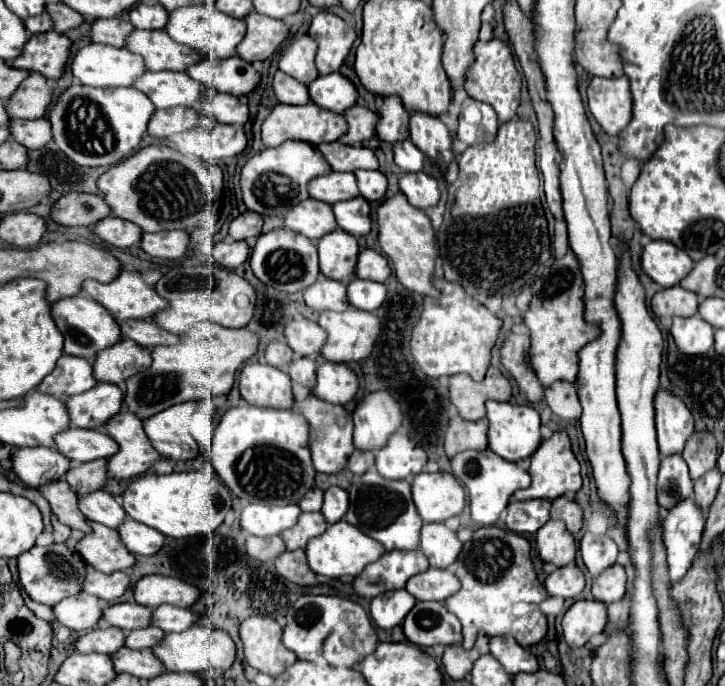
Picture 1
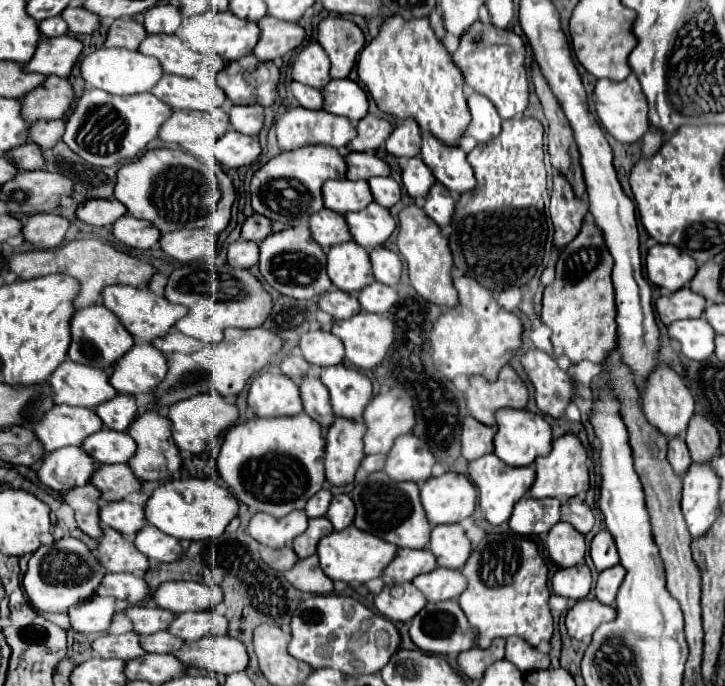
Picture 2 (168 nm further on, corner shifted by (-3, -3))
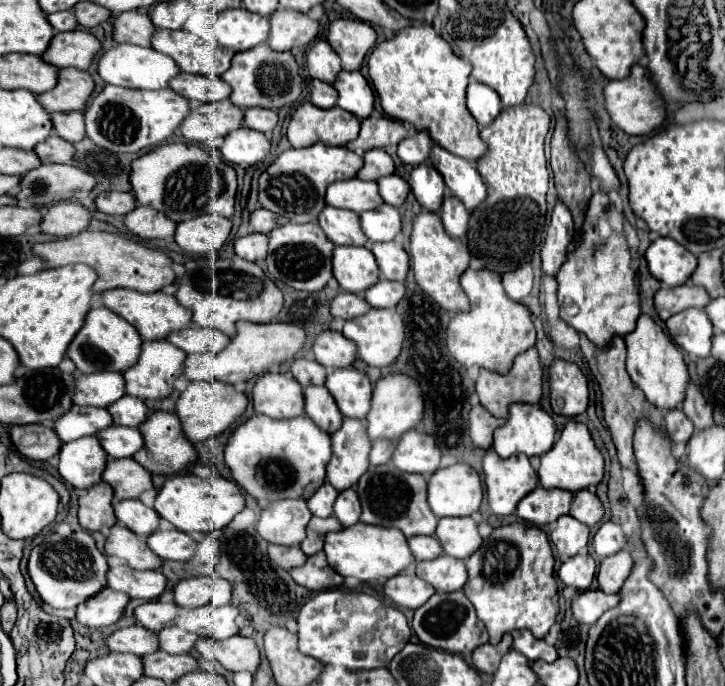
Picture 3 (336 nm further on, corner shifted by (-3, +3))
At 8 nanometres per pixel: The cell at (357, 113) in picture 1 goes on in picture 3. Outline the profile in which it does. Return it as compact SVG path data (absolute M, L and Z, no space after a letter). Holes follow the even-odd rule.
M368 116L362 120L362 128L356 140L348 142L348 150L356 152L356 154L364 154L366 150L372 148L384 148L390 144L398 144L400 140L404 140L408 136L406 128L402 126L402 122L392 120L388 116Z

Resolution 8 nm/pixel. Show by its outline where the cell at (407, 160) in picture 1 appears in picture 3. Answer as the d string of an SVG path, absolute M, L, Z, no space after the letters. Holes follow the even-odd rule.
M422 162L414 166L414 170L410 172L408 184L422 208L430 212L438 212L446 186L444 186L440 172L436 172L436 168L430 162Z

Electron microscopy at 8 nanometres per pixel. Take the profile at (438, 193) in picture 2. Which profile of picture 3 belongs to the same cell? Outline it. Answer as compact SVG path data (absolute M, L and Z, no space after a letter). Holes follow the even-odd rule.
M446 192L442 208L440 208L440 218L450 236L464 238L464 228L468 228L468 216L470 214L466 212L464 204L456 196Z

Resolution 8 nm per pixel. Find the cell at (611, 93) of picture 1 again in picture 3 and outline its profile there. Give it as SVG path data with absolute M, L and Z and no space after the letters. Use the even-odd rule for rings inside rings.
M642 64L632 66L628 78L612 80L604 86L604 106L606 106L610 120L630 136L650 134L666 118L666 106L660 100L660 96L656 96L656 88L652 88L648 68L644 68Z

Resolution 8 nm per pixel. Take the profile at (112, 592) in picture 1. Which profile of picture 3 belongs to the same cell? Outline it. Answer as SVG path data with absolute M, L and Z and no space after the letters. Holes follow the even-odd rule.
M128 566L110 568L106 574L106 586L124 592L130 598L154 600L166 588L166 578L156 570L132 570Z

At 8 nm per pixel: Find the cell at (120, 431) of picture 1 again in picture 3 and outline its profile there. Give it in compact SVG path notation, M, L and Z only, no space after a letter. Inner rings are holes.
M160 410L148 412L146 420L140 424L138 430L142 432L144 448L136 452L132 458L138 464L142 464L148 472L172 476L172 474L178 474L182 468L186 468L190 462L196 462L196 448L192 448L190 440L186 440L186 436L180 432L180 422L174 414L160 412Z

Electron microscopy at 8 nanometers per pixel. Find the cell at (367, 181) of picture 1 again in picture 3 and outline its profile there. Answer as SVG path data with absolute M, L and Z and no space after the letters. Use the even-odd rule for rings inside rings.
M390 174L390 176L384 176L384 178L376 180L376 182L378 182L380 196L382 196L382 200L384 200L386 204L390 204L390 206L394 206L394 208L398 208L398 206L404 204L404 200L406 200L406 196L408 196L408 190L410 190L406 180L402 180L402 178L396 176L396 174Z

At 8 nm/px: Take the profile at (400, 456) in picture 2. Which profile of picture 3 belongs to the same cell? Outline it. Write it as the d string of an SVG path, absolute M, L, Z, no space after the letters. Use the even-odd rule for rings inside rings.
M408 430L396 444L396 450L390 460L402 472L416 472L430 476L440 464L440 450L432 436L424 436L424 432Z

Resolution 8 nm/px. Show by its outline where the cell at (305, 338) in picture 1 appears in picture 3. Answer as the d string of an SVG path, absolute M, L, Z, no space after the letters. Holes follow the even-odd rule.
M324 330L316 336L312 352L316 362L320 362L326 368L346 368L356 358L356 344L352 344L340 332Z

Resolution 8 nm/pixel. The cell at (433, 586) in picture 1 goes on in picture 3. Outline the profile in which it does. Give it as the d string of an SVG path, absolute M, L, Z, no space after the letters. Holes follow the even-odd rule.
M438 556L436 560L416 564L416 576L436 588L436 592L456 592L466 584L466 566L462 560Z

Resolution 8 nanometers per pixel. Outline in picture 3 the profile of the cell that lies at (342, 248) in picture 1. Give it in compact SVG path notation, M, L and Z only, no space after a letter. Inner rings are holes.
M364 246L334 248L334 278L346 292L362 294L378 282L380 270L372 252Z

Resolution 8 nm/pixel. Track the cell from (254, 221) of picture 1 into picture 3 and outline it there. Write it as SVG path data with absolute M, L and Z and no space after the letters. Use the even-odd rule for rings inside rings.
M258 208L258 210L254 210L250 214L250 226L254 228L254 232L268 234L276 226L276 214L272 214L272 212L264 210L264 208Z

